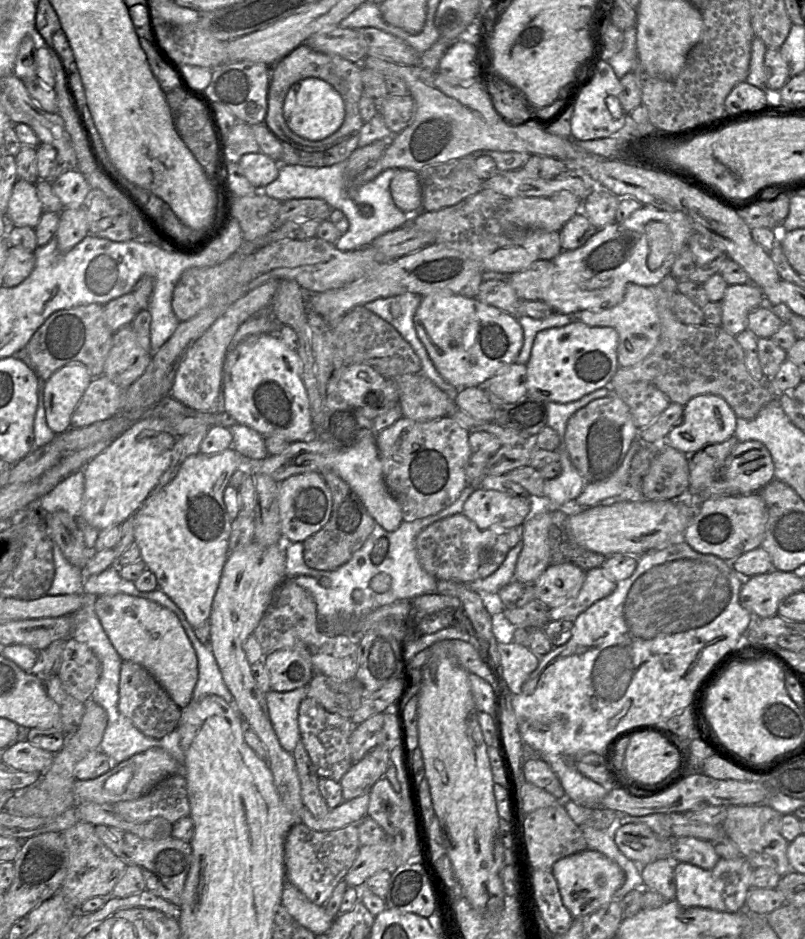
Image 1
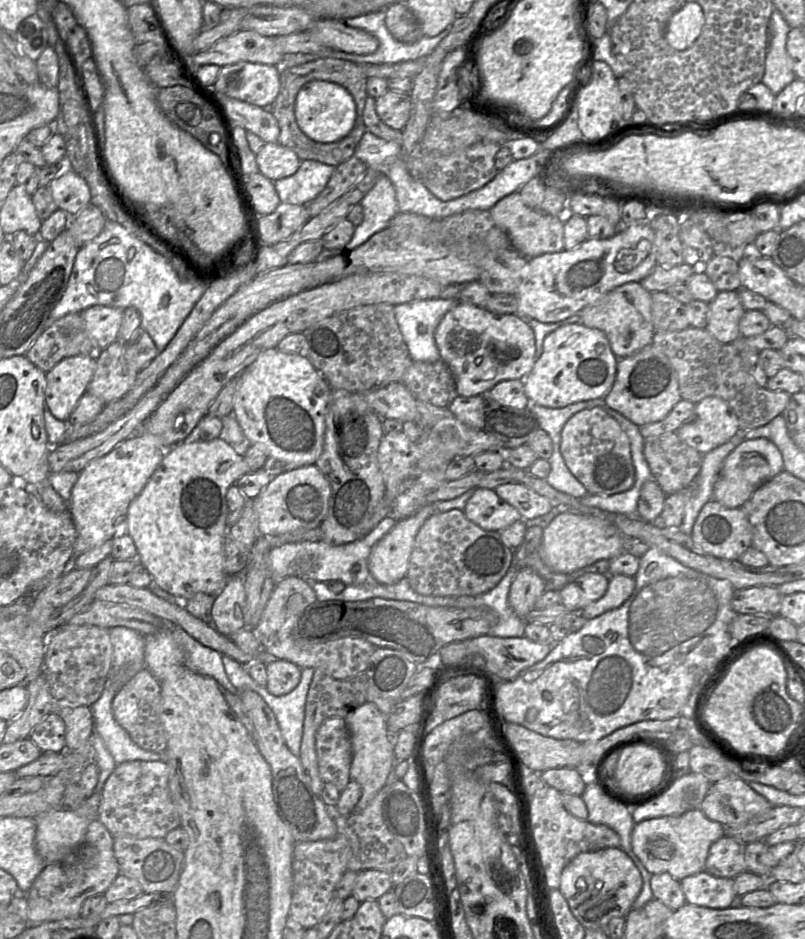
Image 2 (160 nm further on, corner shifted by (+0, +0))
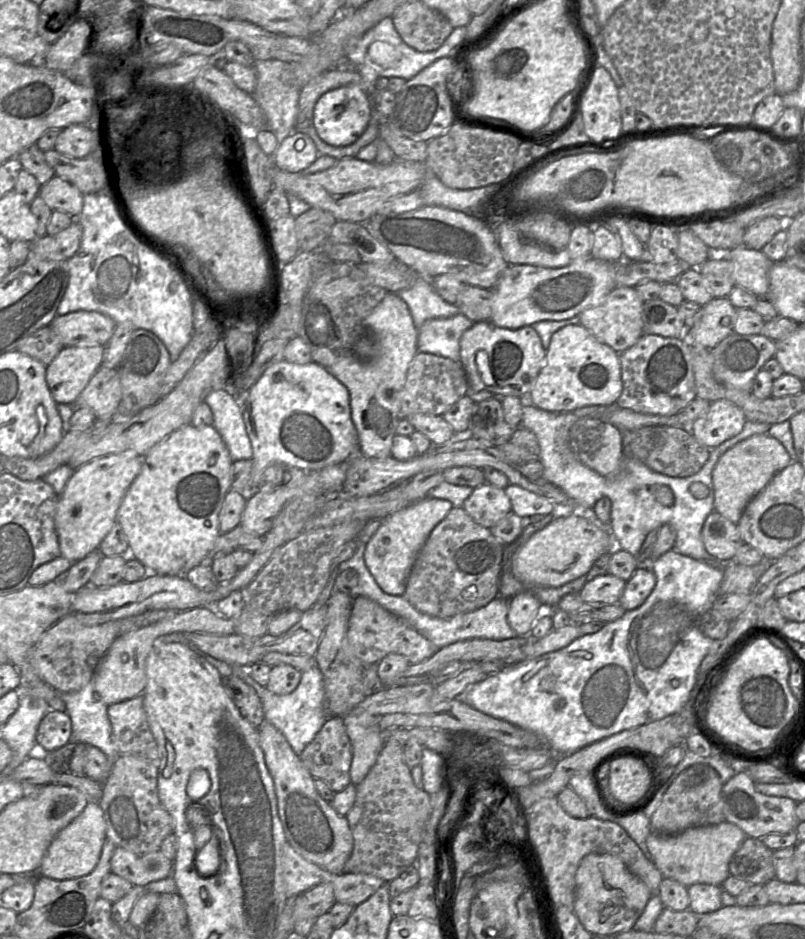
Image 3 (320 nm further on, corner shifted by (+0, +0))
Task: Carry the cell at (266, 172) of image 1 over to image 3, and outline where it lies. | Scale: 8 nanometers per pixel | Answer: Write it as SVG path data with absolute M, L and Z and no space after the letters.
M292 132L282 139L271 158L275 167L296 173L308 168L318 156L318 150L310 136Z

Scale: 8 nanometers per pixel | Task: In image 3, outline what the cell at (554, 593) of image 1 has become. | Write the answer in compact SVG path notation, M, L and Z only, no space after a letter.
M601 575L588 581L579 596L586 604L618 604L627 581L612 575Z

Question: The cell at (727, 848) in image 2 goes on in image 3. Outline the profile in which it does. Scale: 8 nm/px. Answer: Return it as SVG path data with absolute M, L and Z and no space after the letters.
M747 837L731 857L729 873L749 884L765 885L775 878L773 850L760 838Z

